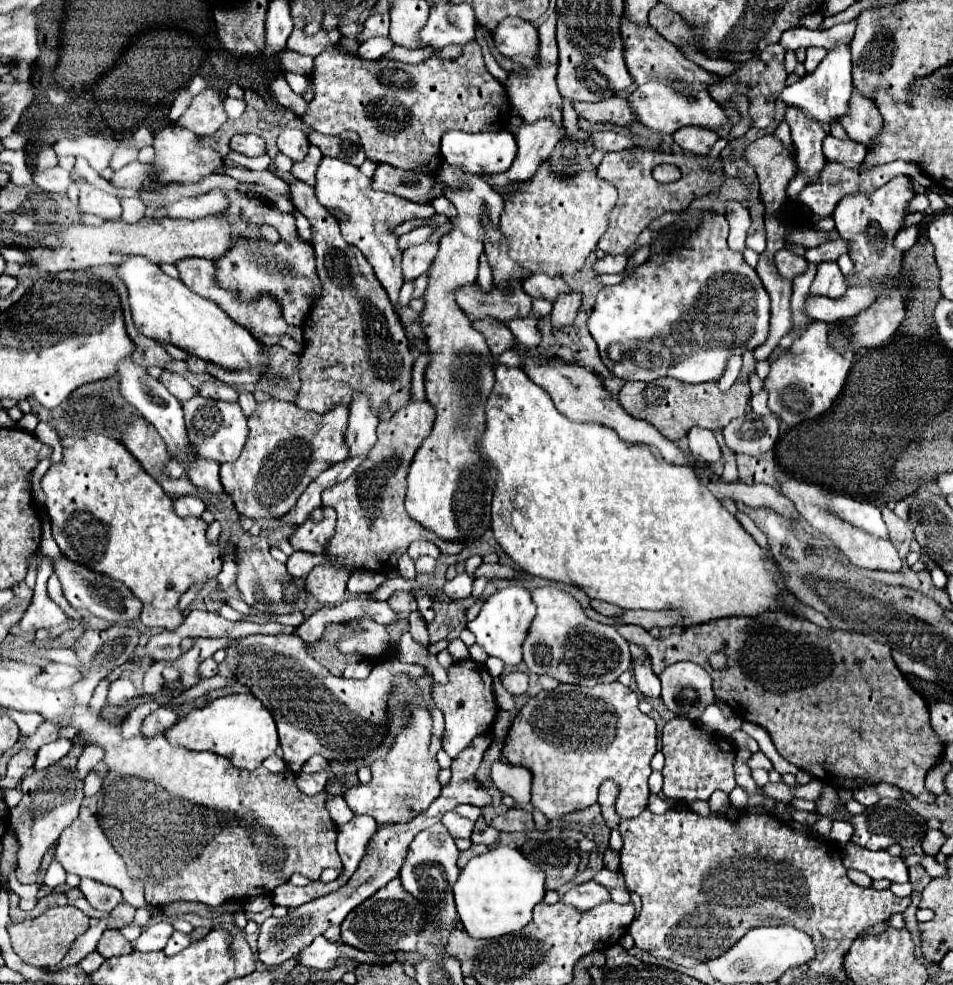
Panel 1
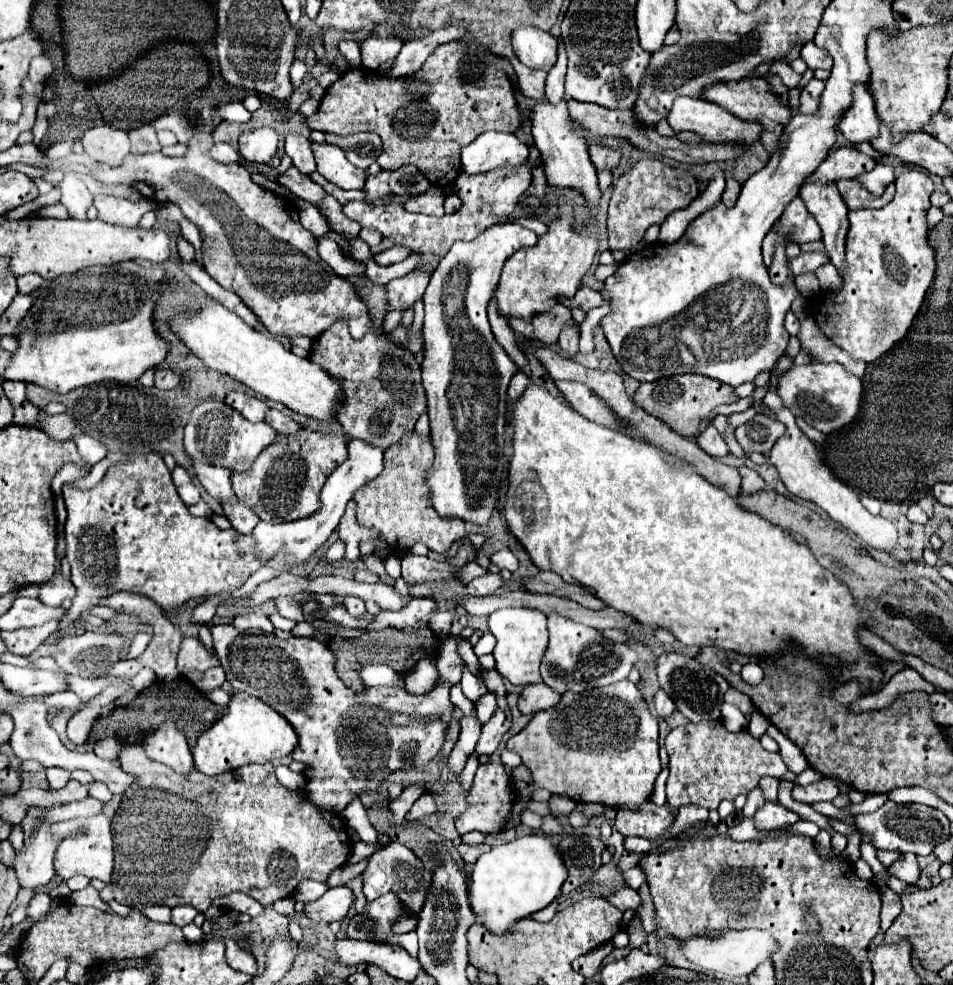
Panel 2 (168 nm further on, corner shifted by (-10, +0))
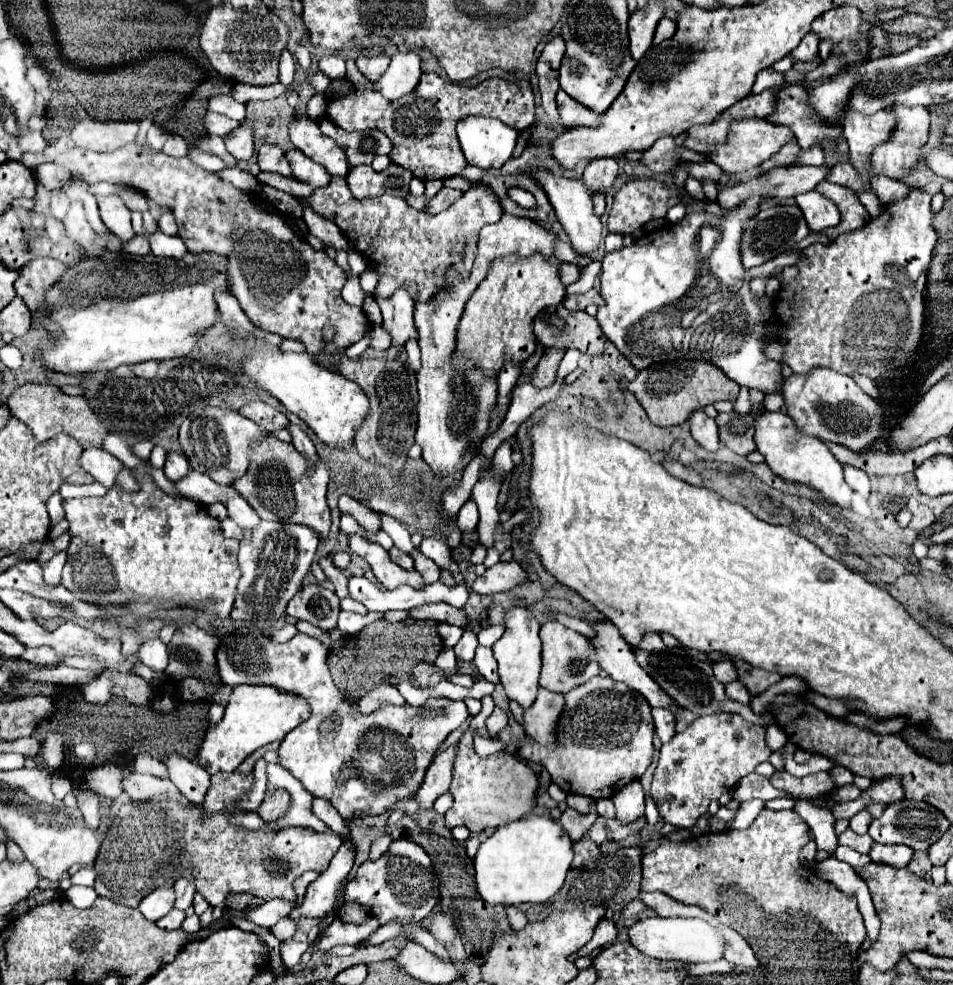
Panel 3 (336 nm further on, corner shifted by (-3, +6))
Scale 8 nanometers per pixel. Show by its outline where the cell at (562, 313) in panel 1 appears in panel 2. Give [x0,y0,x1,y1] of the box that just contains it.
[558,323,580,355]

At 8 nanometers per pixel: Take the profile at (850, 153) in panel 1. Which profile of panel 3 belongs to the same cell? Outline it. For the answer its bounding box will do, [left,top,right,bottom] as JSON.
[717,165,829,209]

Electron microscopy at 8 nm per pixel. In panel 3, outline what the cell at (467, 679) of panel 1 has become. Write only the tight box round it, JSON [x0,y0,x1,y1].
[417,747,457,807]

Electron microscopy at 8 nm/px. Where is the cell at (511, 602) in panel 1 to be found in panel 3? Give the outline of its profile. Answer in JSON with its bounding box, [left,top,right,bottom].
[493,607,541,709]

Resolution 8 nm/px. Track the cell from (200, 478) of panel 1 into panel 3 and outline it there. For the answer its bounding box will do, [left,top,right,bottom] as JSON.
[221,519,245,541]

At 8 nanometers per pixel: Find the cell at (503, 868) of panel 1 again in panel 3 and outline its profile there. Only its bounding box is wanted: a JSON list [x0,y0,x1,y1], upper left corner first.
[475,815,573,905]

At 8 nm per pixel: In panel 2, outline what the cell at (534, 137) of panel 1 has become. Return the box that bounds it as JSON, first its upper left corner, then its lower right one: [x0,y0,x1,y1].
[344,161,532,273]

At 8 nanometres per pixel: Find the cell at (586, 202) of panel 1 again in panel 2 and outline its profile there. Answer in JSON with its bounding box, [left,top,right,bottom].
[496,197,598,319]

